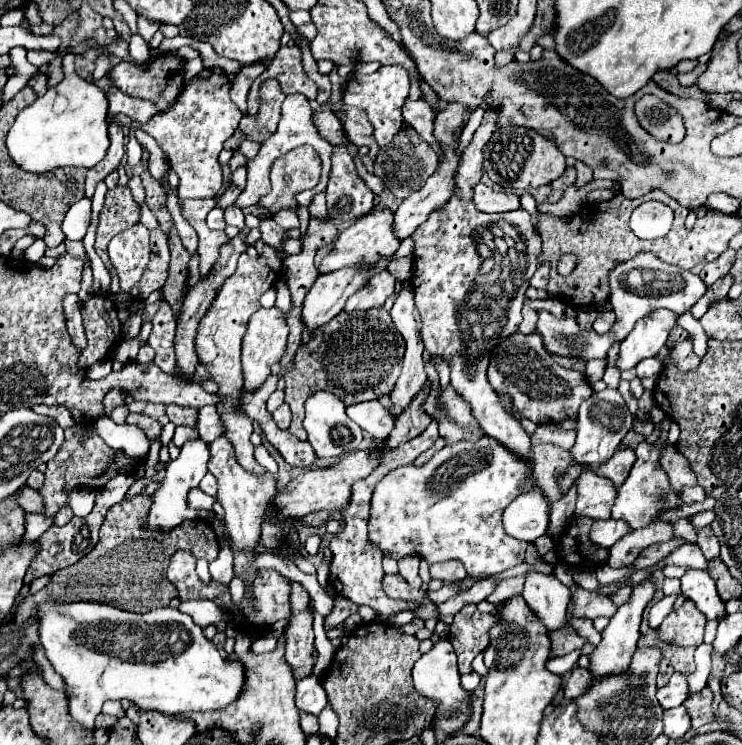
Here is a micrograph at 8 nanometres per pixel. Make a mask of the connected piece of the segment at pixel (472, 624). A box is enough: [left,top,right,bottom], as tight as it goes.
[450,605,496,675]

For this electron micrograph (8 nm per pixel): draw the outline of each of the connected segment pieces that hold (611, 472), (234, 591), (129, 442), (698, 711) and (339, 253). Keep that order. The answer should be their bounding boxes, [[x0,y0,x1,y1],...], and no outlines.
[[596,447,636,487],[229,574,244,605],[92,417,150,459],[682,685,714,729],[318,207,400,273]]

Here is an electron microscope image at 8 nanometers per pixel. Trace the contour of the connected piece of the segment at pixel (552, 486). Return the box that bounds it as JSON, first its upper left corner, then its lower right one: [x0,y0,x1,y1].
[534,445,574,501]

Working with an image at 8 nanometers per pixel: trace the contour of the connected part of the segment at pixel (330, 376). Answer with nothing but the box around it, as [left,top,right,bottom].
[284,307,402,439]

